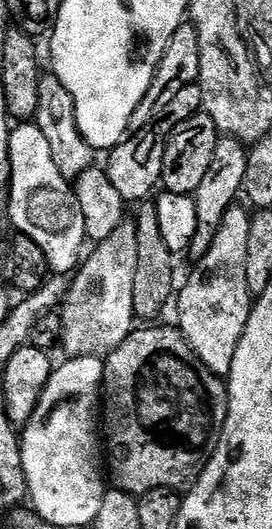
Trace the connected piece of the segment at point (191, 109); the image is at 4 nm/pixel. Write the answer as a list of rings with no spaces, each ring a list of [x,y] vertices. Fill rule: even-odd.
[[[193,84],[180,89],[178,96],[174,96],[174,100],[170,100],[170,104],[166,104],[166,108],[162,112],[158,112],[147,126],[135,131],[131,136],[125,137],[123,142],[119,142],[110,151],[107,155],[108,163],[106,163],[108,179],[110,184],[114,184],[118,196],[124,198],[125,203],[140,204],[157,193],[158,187],[161,185],[164,146],[168,143],[168,135],[171,134],[172,127],[182,124],[182,120],[190,120],[190,116],[201,113],[203,104],[199,85]]]

